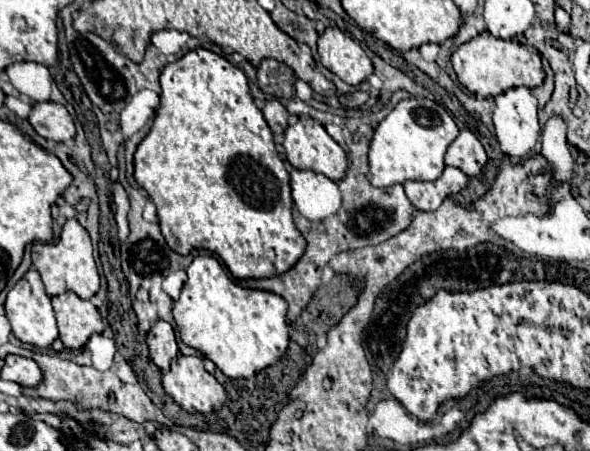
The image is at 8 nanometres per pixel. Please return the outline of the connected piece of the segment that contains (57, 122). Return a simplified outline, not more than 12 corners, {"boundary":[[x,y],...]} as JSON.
{"boundary":[[36,103],[28,117],[34,131],[56,143],[76,137],[60,103]]}

